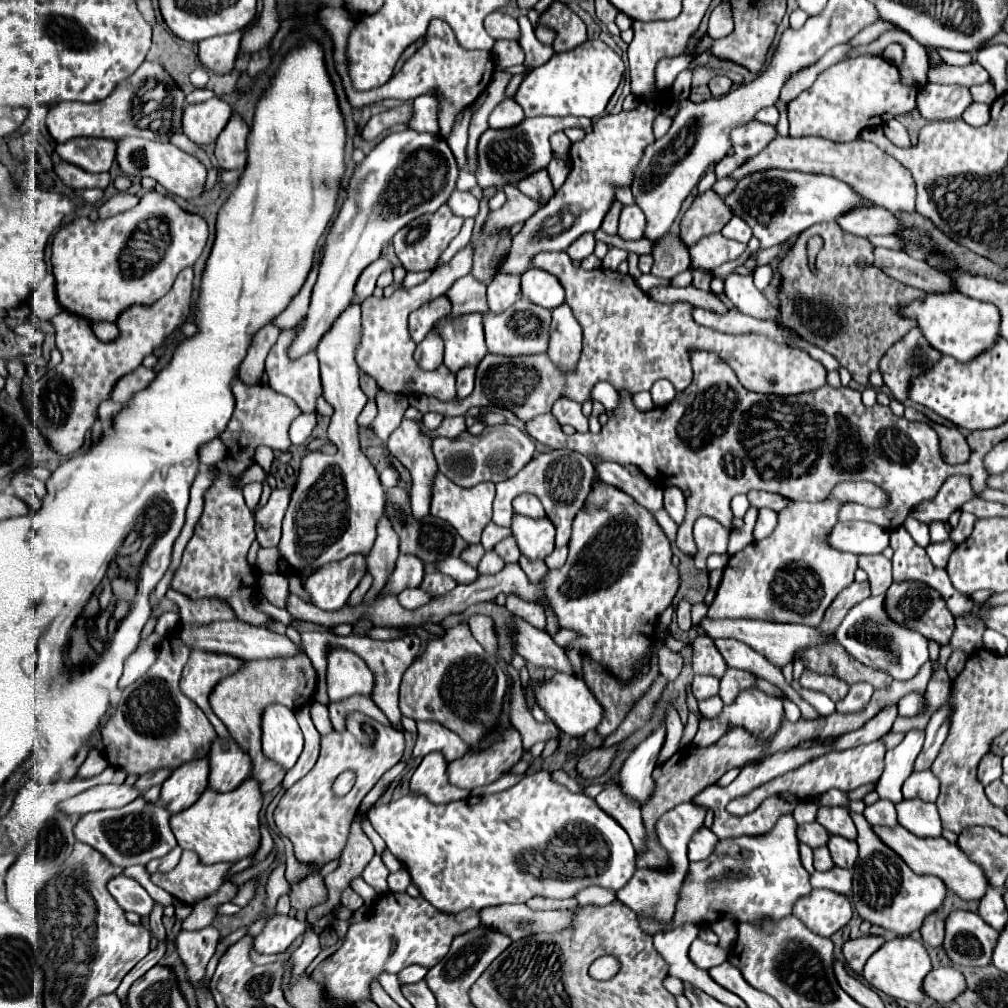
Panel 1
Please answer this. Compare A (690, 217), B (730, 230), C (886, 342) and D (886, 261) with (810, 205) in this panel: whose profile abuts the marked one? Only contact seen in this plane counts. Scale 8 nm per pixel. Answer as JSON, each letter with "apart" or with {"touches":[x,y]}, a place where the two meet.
{"A":{"touches":[728,205]},"B":{"touches":[745,222]},"C":{"touches":[812,226]},"D":"apart"}

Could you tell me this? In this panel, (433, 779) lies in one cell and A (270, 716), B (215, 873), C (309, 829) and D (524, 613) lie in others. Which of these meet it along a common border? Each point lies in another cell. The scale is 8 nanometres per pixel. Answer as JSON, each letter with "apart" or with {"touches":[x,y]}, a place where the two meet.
{"A":"apart","B":"apart","C":"apart","D":"apart"}

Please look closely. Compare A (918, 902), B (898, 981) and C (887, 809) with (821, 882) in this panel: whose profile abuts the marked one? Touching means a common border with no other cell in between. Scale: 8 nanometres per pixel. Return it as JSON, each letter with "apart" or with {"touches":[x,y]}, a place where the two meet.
{"A":{"touches":[852,882]},"B":"apart","C":"apart"}

